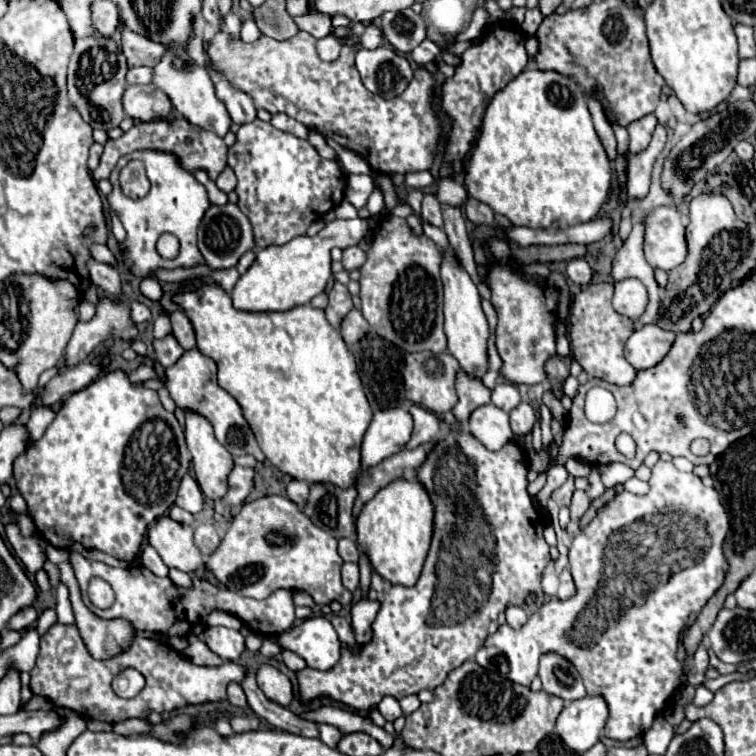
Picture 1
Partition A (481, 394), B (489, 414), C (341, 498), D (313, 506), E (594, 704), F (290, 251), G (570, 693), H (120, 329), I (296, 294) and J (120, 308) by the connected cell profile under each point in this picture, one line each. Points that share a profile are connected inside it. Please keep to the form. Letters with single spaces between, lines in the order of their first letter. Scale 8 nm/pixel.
A
B
C D
E
F I
G
H J

